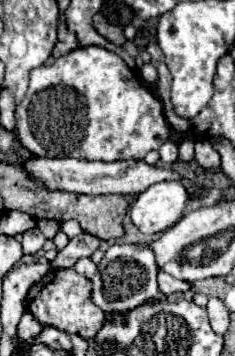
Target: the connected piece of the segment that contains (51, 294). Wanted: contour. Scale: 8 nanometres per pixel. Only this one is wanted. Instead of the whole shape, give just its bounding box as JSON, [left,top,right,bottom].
[27,268,123,338]

